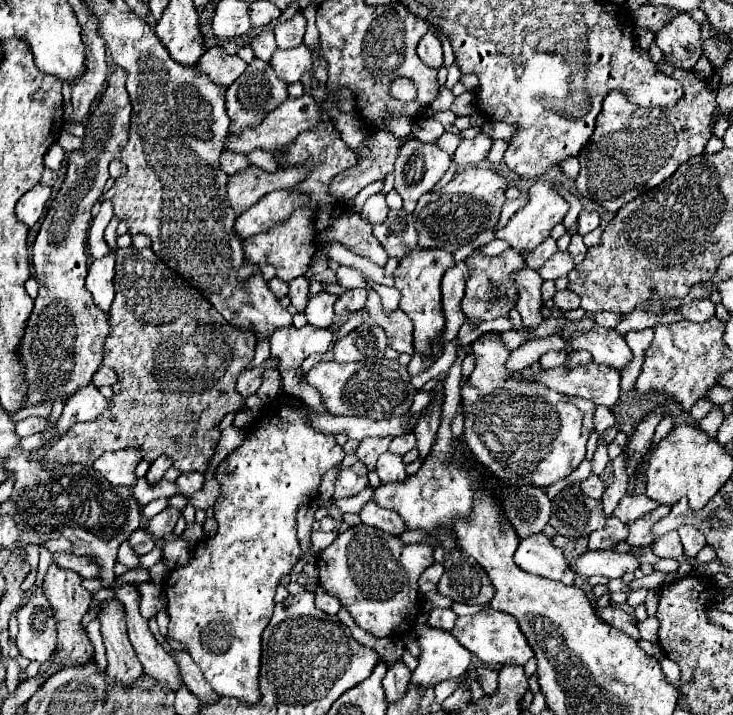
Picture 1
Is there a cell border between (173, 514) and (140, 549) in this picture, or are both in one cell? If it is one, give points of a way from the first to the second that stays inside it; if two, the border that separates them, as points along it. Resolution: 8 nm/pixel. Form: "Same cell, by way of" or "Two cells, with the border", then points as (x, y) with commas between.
Two cells, with the border (145, 526), (148, 529), (148, 533), (150, 533), (152, 538), (154, 538), (157, 542)

